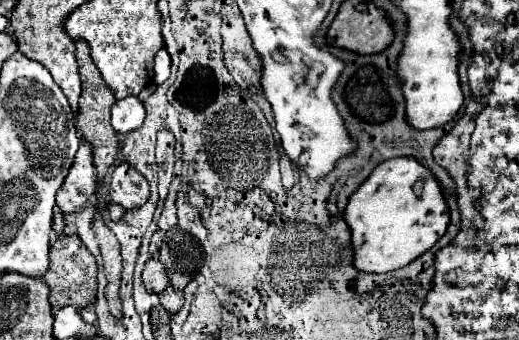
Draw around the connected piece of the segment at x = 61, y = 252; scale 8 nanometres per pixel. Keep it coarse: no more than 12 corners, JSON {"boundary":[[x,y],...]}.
{"boundary":[[56,239],[42,277],[54,311],[96,301],[96,259]]}

